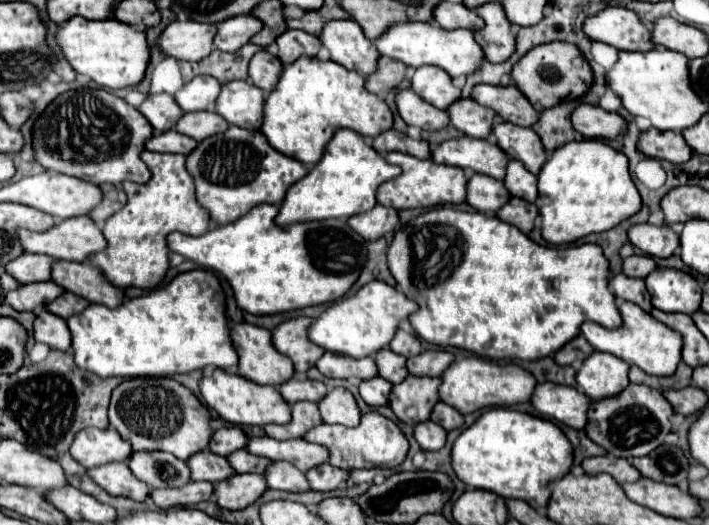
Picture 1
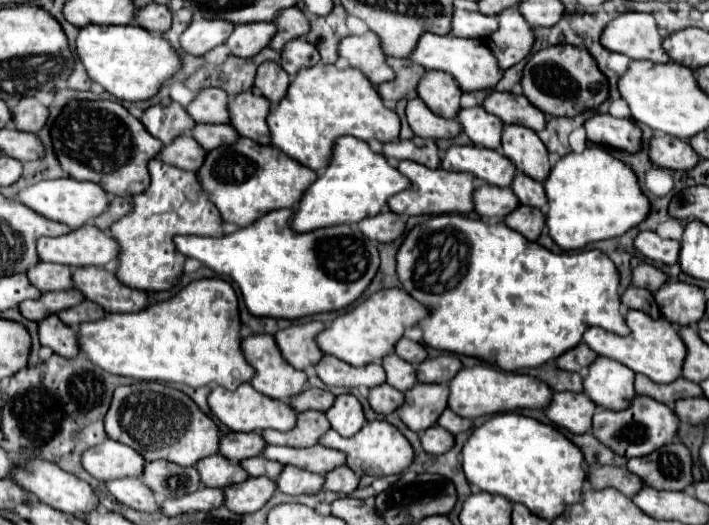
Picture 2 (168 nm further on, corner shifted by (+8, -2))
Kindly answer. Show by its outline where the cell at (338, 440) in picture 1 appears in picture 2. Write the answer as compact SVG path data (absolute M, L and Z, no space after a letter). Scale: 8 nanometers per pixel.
M374 420L366 422L360 432L356 432L352 438L344 438L334 430L328 430L322 438L320 444L326 448L336 448L346 454L346 466L354 470L358 476L362 474L372 474L372 476L390 476L390 474L400 474L410 462L412 462L412 446L410 442L388 422L384 420Z

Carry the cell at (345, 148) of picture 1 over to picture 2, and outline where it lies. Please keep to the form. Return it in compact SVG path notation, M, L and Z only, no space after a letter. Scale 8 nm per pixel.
M340 136L334 144L332 158L324 174L320 172L318 178L302 194L290 226L296 232L310 232L334 224L356 224L362 218L378 214L390 196L406 190L408 186L408 178L390 166L382 154L372 152L364 140L354 136Z

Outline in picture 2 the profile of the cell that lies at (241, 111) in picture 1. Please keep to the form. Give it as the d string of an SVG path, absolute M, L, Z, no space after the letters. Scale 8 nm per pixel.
M244 92L228 102L230 126L246 138L260 144L270 144L270 134L266 126L266 116L272 104L258 92Z

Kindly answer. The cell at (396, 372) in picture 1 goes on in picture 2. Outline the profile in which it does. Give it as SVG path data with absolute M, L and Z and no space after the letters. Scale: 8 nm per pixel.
M396 354L384 356L382 358L382 368L386 372L386 382L390 386L394 386L396 390L400 390L400 392L406 392L406 390L410 390L416 384L416 374L414 374L412 364L404 362Z

